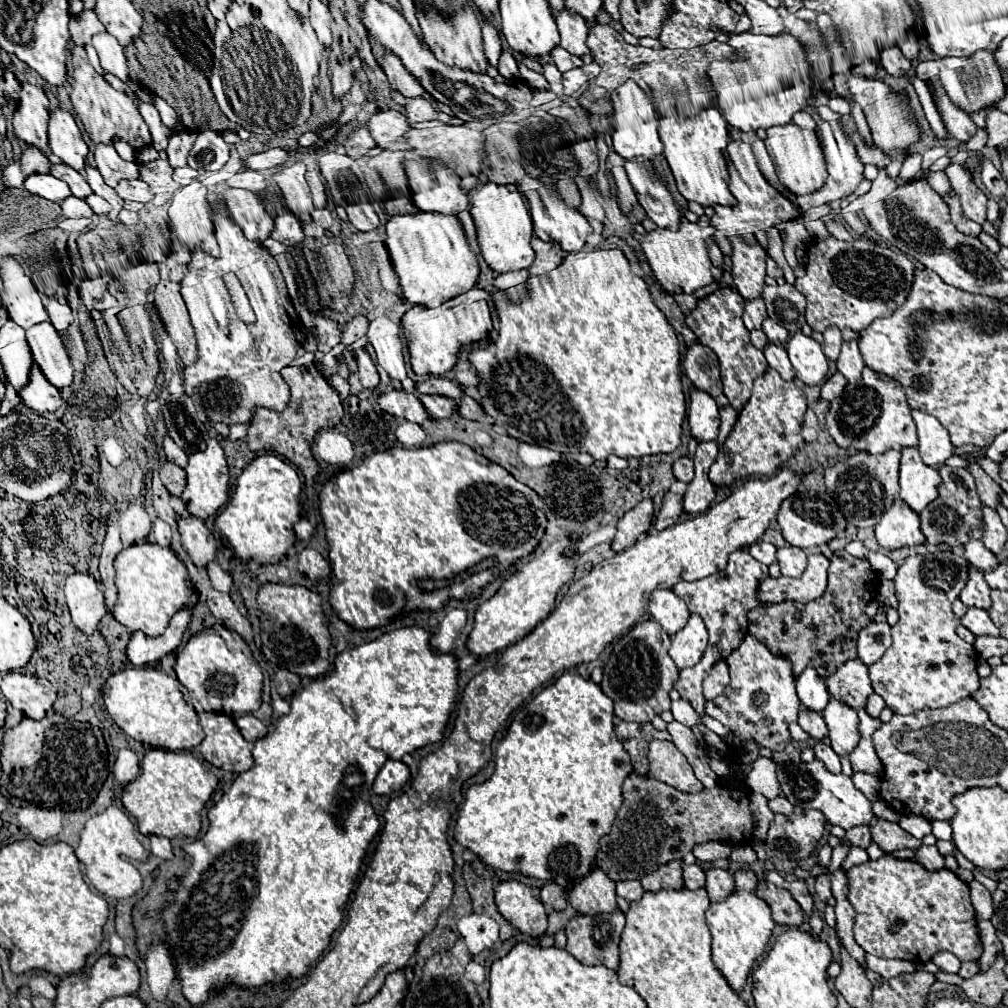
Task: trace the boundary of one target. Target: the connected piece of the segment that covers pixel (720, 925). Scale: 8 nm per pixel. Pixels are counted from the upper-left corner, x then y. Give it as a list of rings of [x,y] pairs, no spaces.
[[[746,868],[736,870],[734,872],[734,894],[730,894],[722,902],[710,904],[710,910],[706,912],[706,920],[712,932],[712,960],[736,992],[744,988],[754,962],[764,952],[772,936],[772,928],[776,926],[776,922],[772,920],[770,906],[766,904],[764,898],[756,894],[760,882],[762,882],[762,876],[756,874],[754,870],[746,870]]]

